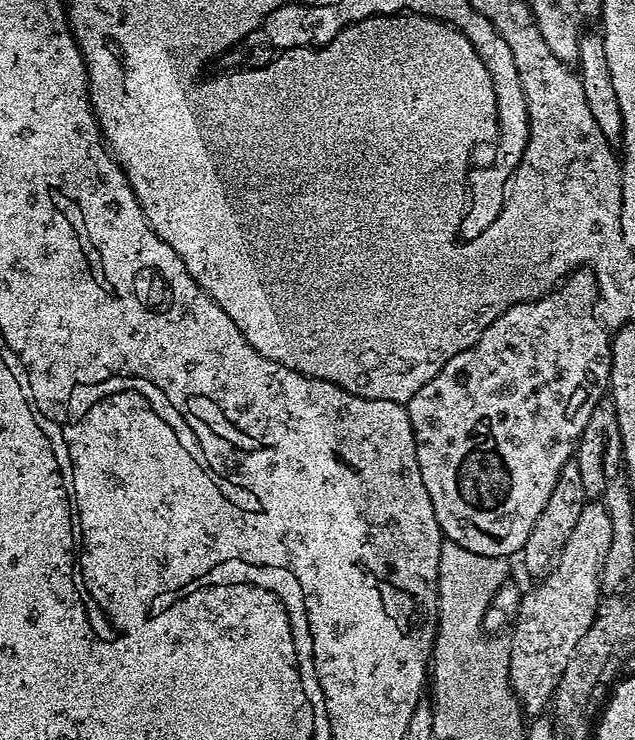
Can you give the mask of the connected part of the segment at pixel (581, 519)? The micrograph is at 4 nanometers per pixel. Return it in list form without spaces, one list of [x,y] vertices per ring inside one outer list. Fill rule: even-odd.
[[[603,502],[585,503],[582,514],[578,514],[578,522],[574,522],[574,530],[570,530],[570,538],[566,538],[566,546],[562,546],[560,559],[553,564],[547,576],[533,583],[536,585],[521,595],[516,619],[510,628],[512,644],[508,648],[508,680],[525,717],[535,718],[545,711],[547,704],[549,707],[553,703],[556,687],[564,677],[567,663],[576,655],[582,634],[586,634],[586,630],[590,630],[590,622],[594,622],[594,614],[602,599],[600,576],[607,551],[610,550],[611,536],[611,514]]]

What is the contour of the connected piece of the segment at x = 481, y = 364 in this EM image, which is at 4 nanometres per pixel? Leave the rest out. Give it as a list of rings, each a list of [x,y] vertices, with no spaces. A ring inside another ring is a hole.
[[[577,270],[569,272],[559,284],[551,290],[539,296],[537,300],[526,300],[522,304],[512,304],[500,316],[482,330],[479,338],[466,350],[454,354],[410,398],[406,405],[410,426],[414,430],[414,442],[416,443],[416,457],[418,458],[418,470],[422,470],[422,482],[426,482],[426,494],[430,494],[430,502],[434,502],[434,514],[438,518],[444,540],[454,542],[474,554],[483,556],[503,556],[512,558],[512,555],[523,553],[526,538],[530,538],[530,530],[534,522],[538,522],[538,514],[542,514],[542,506],[546,506],[546,498],[550,498],[550,490],[558,482],[558,474],[562,466],[566,466],[573,459],[583,432],[583,427],[590,419],[594,406],[600,399],[606,396],[612,379],[612,342],[609,329],[600,322],[599,315],[594,314],[598,304],[598,285],[596,275],[590,270]]]

